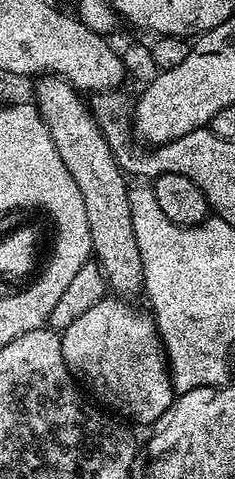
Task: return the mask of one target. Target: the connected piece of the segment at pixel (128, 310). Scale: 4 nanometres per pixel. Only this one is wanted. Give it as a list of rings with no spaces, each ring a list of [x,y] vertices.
[[[106,296],[99,300],[99,304],[83,312],[78,320],[62,331],[63,358],[69,373],[78,383],[83,386],[85,384],[97,396],[98,403],[103,402],[107,406],[106,409],[115,410],[122,415],[119,415],[122,419],[129,418],[151,426],[173,403],[175,391],[170,380],[164,347],[157,334],[156,323],[146,311],[139,312],[125,302],[128,301],[117,296]]]

